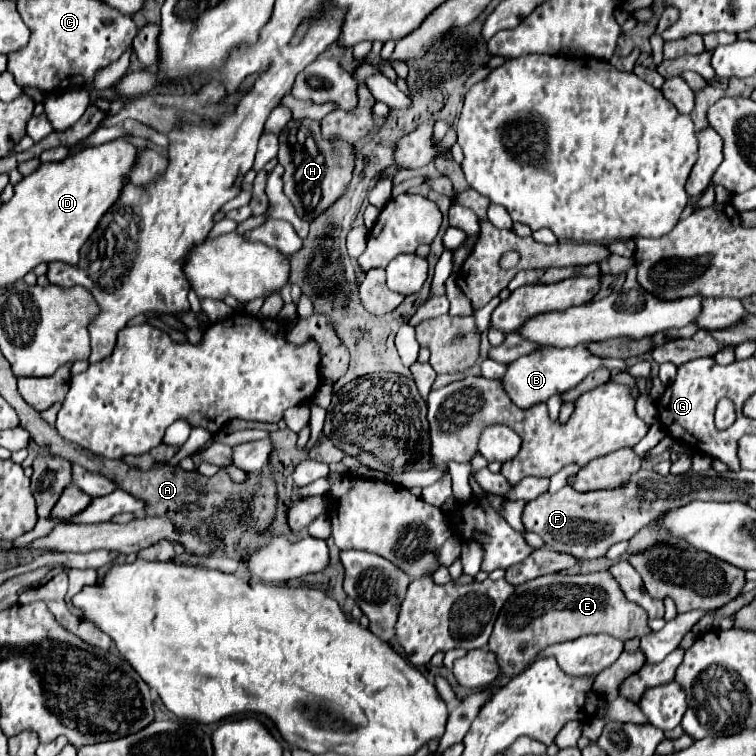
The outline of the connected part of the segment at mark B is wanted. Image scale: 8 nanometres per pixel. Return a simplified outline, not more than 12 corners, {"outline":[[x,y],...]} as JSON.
{"outline":[[585,344],[517,358],[501,386],[519,408],[547,402],[605,366],[649,377],[641,360],[599,358]]}

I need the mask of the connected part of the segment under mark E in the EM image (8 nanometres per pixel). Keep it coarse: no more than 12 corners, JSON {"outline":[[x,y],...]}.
{"outline":[[609,572],[515,588],[487,650],[517,676],[557,642],[649,634]]}

